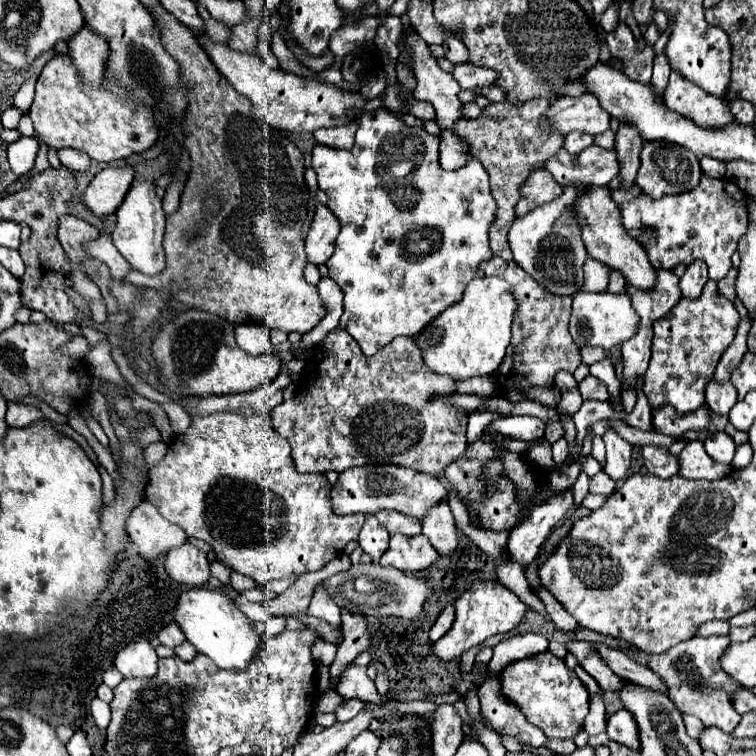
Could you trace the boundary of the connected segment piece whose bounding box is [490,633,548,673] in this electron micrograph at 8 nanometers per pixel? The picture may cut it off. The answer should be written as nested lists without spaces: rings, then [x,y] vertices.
[[[512,635],[498,645],[494,645],[494,657],[490,659],[490,671],[502,671],[506,665],[518,659],[526,659],[548,649],[548,639],[544,635]]]

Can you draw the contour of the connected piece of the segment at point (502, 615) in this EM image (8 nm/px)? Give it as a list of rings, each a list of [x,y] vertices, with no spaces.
[[[476,581],[468,591],[464,591],[454,601],[454,607],[456,607],[456,621],[452,629],[432,647],[432,653],[442,663],[458,659],[462,653],[466,653],[476,645],[482,645],[492,635],[512,631],[518,623],[522,623],[524,615],[528,613],[528,607],[510,589],[506,589],[502,583],[496,581]]]

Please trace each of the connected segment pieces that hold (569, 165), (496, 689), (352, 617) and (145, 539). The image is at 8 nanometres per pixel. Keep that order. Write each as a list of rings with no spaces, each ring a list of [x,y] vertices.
[[[592,145],[578,155],[570,155],[568,151],[560,149],[558,155],[554,155],[548,163],[544,163],[544,169],[548,169],[562,187],[566,183],[590,183],[590,185],[596,185],[596,187],[606,187],[614,177],[618,177],[620,163],[616,159],[616,149],[608,151],[608,149],[598,147],[598,145]]]
[[[490,675],[484,685],[478,691],[480,707],[486,719],[494,725],[496,731],[504,735],[514,735],[522,743],[528,743],[532,747],[544,747],[546,735],[526,721],[526,717],[520,713],[520,709],[512,703],[508,703],[500,695],[500,683],[496,675]]]
[[[342,611],[342,627],[344,627],[344,631],[342,631],[344,641],[338,647],[334,663],[330,665],[330,671],[328,671],[330,687],[328,689],[334,689],[344,667],[348,667],[358,657],[358,653],[362,653],[370,647],[370,631],[368,631],[366,619],[362,615]]]
[[[142,501],[132,509],[126,521],[126,531],[142,559],[154,559],[160,553],[168,553],[170,549],[186,543],[186,533],[182,527],[176,527],[164,519],[148,501]]]

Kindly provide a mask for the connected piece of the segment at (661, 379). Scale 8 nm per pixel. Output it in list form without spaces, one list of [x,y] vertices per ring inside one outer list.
[[[708,281],[698,299],[680,299],[664,319],[658,319],[654,323],[650,379],[642,387],[650,405],[660,407],[666,401],[678,413],[696,411],[704,405],[704,385],[712,379],[716,363],[732,343],[738,321],[738,311],[730,299],[718,293],[716,281]]]

